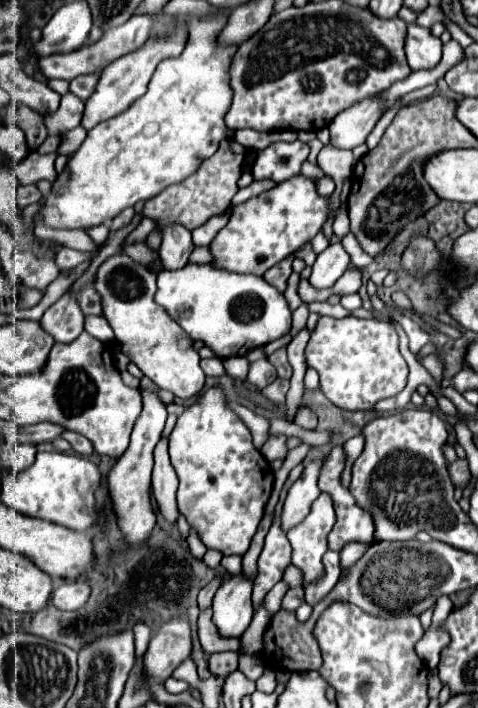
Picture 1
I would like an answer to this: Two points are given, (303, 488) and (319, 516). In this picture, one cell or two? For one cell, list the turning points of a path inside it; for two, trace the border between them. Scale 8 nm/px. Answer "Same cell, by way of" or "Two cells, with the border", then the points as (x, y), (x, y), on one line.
Two cells, with the border (286, 533), (291, 531), (291, 528), (303, 523), (303, 520), (307, 518), (311, 511), (313, 502), (322, 491)

